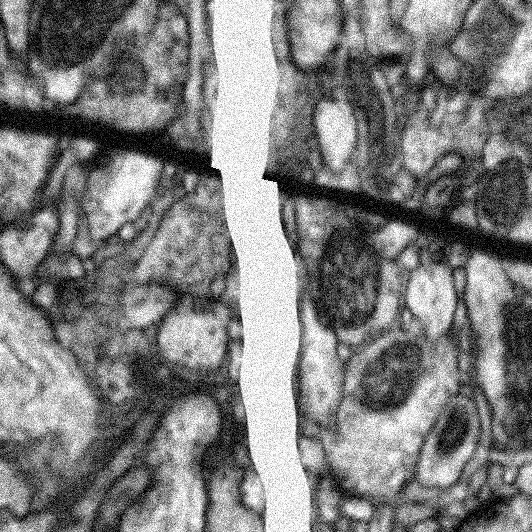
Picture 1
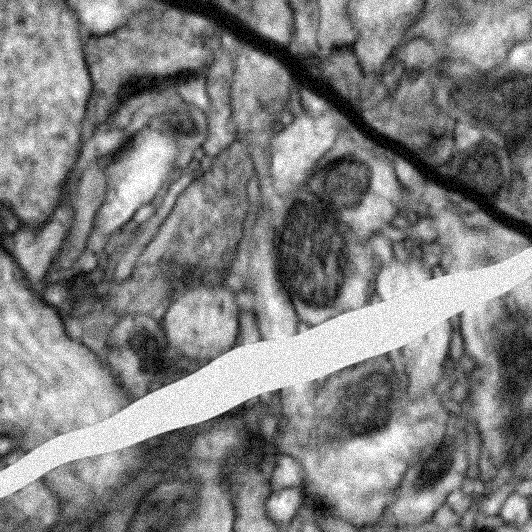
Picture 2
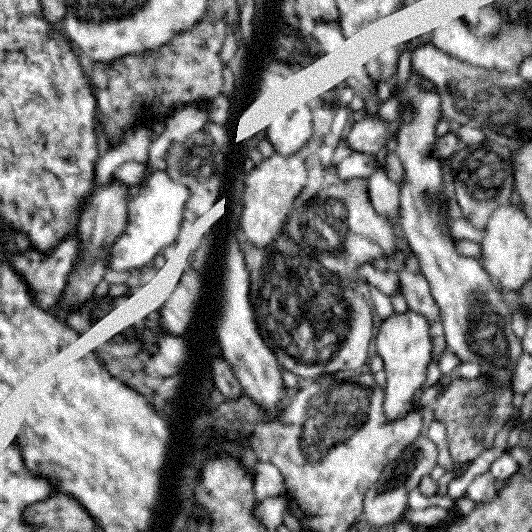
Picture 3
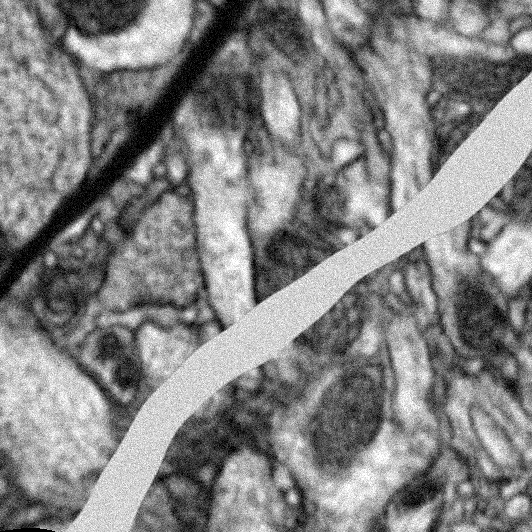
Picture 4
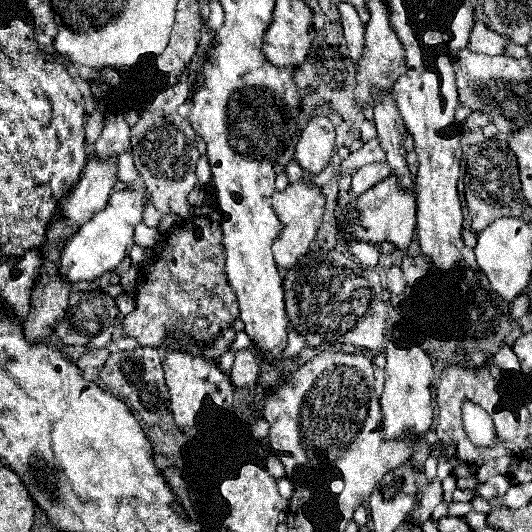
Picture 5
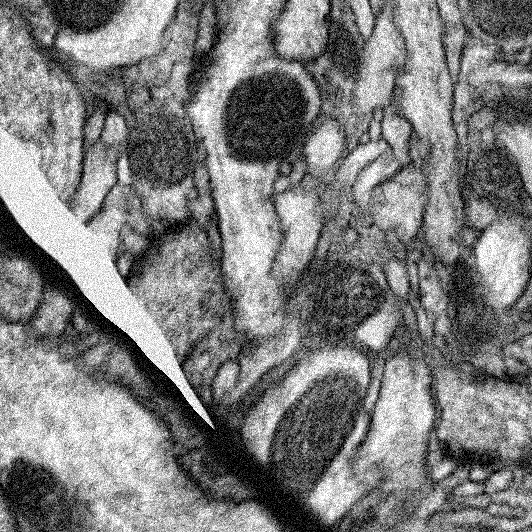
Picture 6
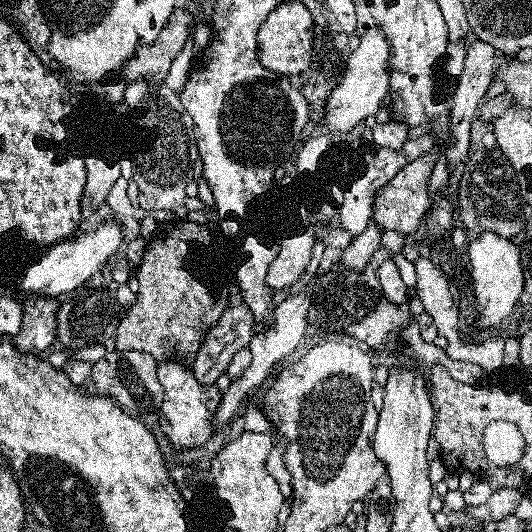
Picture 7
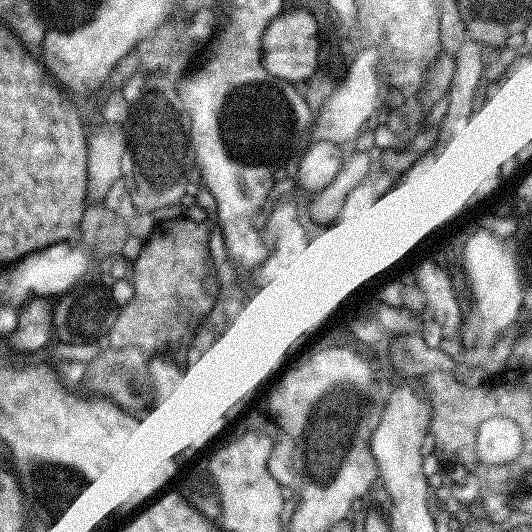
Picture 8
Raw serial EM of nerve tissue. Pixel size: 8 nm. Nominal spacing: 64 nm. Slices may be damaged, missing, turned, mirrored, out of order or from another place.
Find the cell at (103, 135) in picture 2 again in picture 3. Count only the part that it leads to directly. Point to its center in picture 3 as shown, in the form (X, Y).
(133, 174)

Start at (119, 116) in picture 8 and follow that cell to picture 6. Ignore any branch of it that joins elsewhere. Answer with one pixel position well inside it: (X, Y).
(115, 131)

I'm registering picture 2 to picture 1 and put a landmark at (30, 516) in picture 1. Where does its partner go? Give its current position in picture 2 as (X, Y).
(61, 525)

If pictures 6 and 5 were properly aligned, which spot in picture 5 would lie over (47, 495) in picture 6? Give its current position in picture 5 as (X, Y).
(62, 485)

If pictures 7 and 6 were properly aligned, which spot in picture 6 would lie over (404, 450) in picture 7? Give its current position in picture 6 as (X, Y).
(395, 459)

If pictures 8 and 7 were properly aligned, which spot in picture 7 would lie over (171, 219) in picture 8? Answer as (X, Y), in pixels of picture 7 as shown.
(173, 222)

